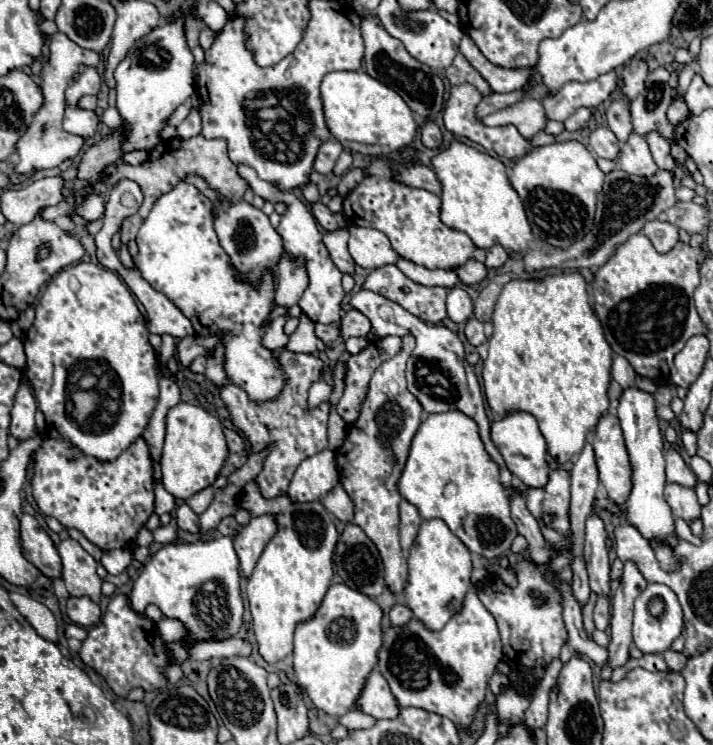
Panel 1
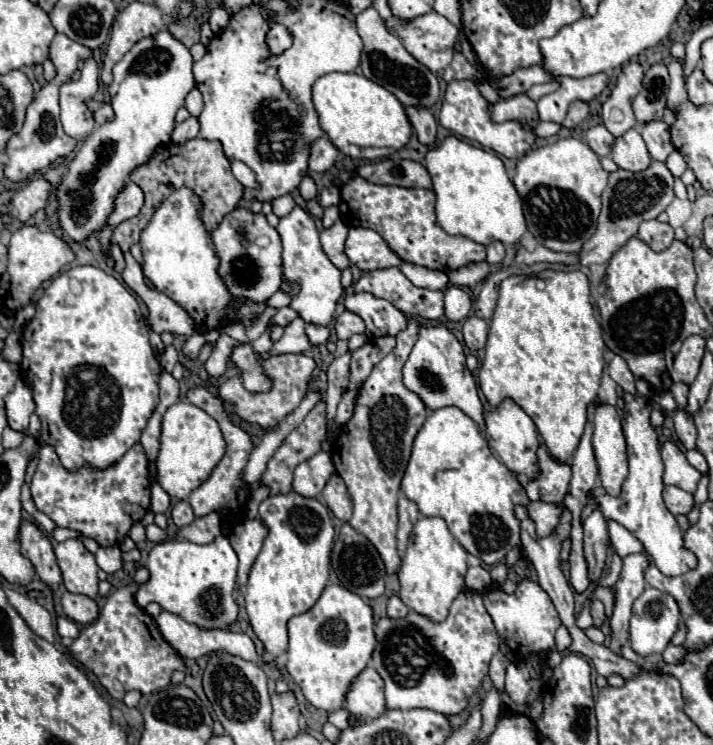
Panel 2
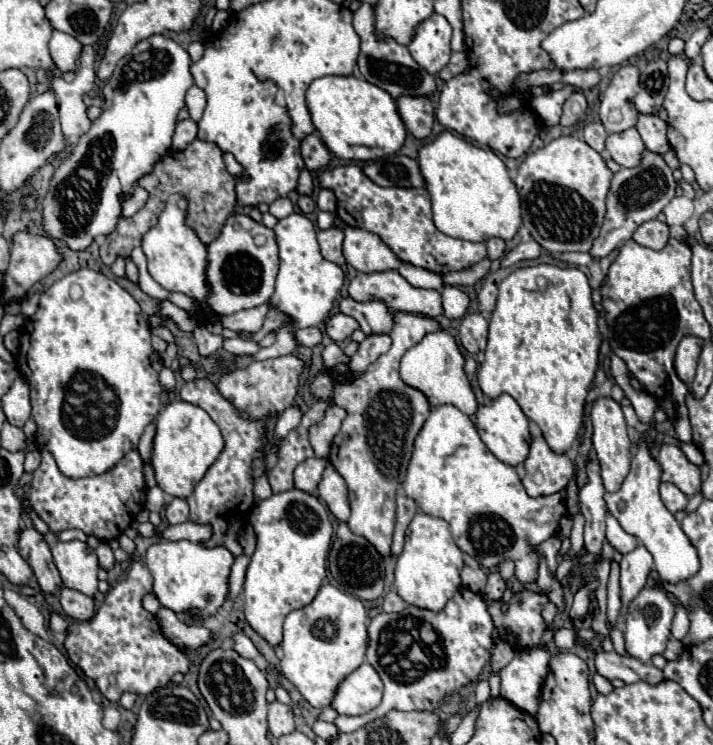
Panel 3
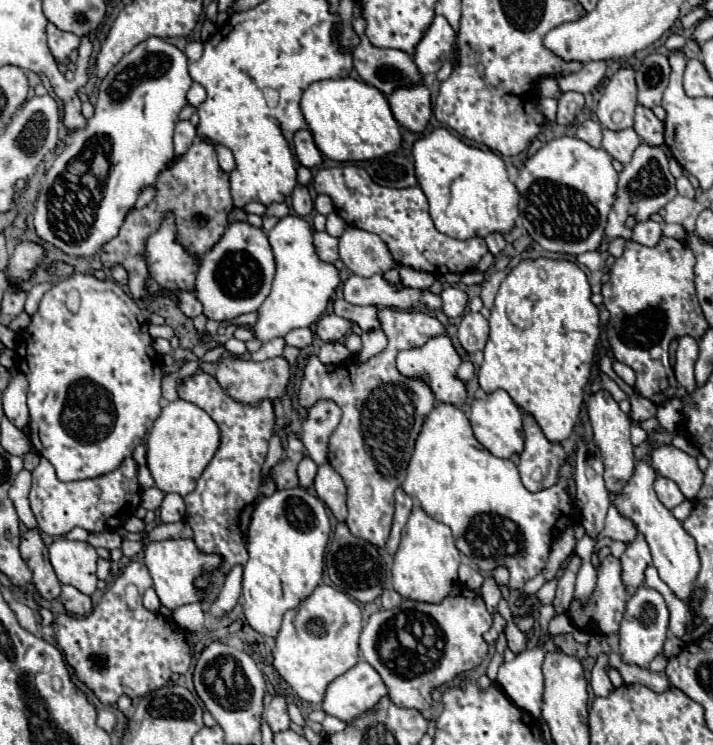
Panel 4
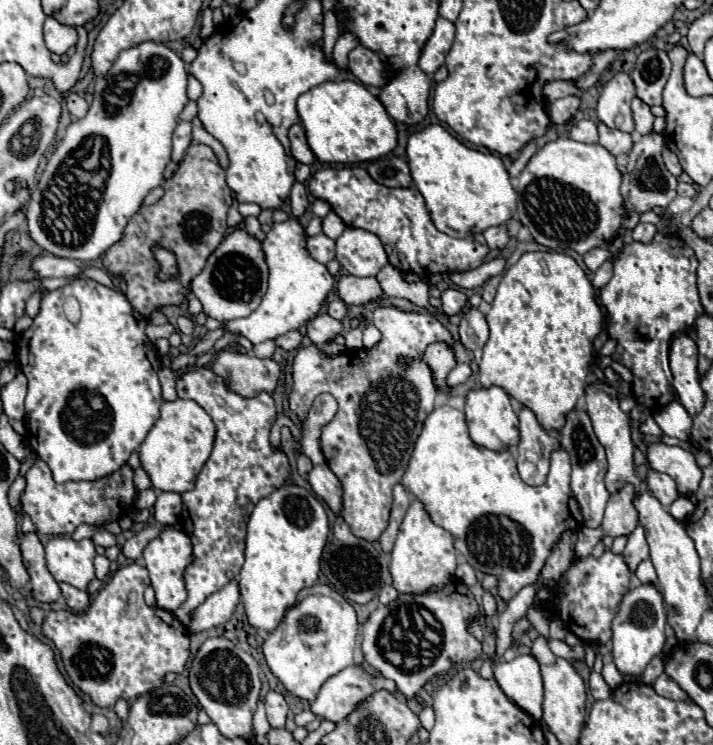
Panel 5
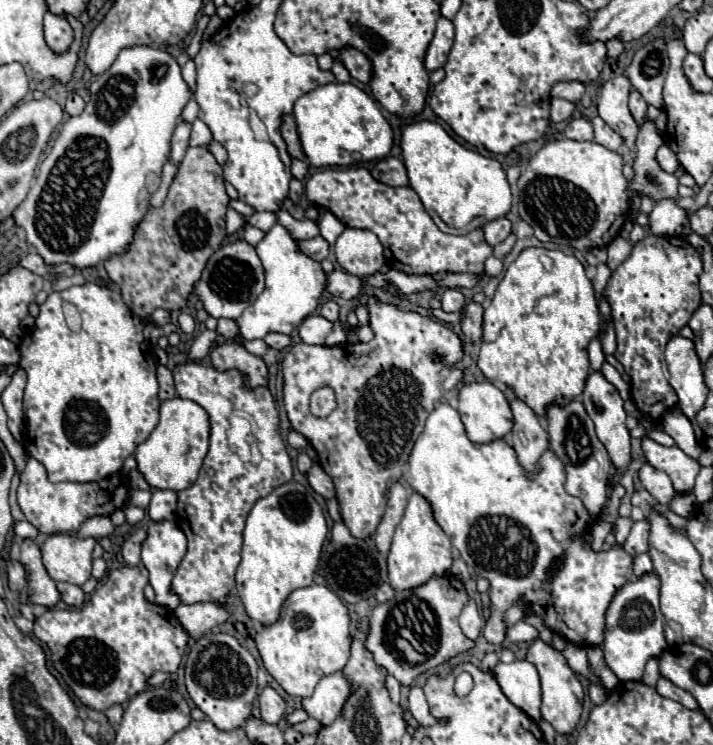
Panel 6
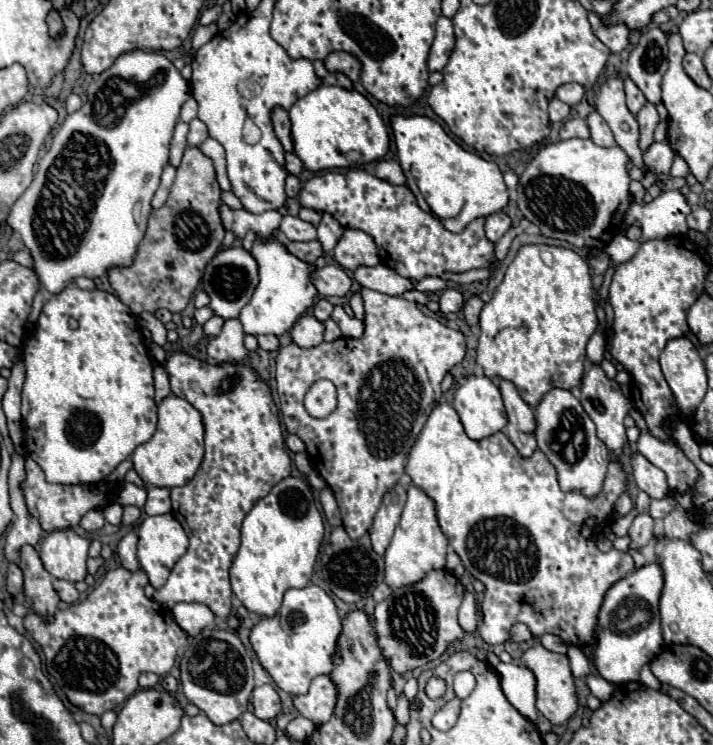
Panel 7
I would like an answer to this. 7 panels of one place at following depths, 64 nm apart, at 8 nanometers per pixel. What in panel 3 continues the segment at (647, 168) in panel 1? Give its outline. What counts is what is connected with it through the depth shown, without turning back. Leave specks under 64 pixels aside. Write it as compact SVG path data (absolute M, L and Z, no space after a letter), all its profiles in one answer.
M628 128L618 134L608 134L606 150L620 166L630 168L640 164L640 152L644 150L644 142L640 140L636 128Z

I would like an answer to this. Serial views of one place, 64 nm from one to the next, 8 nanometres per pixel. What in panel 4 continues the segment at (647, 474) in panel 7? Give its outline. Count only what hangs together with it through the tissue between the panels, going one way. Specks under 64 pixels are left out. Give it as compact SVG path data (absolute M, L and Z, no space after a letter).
M656 476L656 480L654 480L654 490L656 490L656 494L658 494L658 500L668 508L668 510L672 510L674 506L678 506L682 500L684 500L684 496L682 496L682 492L680 492L680 488L676 486L676 482L672 482L670 478L664 478L664 476Z

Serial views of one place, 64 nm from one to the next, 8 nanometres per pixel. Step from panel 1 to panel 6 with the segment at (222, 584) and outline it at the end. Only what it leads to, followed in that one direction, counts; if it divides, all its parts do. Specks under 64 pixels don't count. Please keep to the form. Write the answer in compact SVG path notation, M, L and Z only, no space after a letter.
M160 520L160 522L150 522L146 528L146 540L142 542L142 564L150 572L150 586L156 592L156 604L164 604L166 608L176 608L180 600L172 596L170 592L170 582L172 582L172 572L176 572L180 560L184 558L186 552L186 536L180 530L180 526L172 520Z

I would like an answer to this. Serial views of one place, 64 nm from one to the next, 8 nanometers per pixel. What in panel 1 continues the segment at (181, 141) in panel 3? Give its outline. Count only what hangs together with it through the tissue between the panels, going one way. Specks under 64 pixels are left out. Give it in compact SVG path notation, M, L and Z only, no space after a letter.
M192 108L192 112L188 114L188 118L176 128L176 130L178 130L178 136L184 138L184 140L186 140L186 138L192 138L192 136L198 136L198 134L200 134L200 128L202 128L200 122L202 122L202 120L200 120L200 112Z

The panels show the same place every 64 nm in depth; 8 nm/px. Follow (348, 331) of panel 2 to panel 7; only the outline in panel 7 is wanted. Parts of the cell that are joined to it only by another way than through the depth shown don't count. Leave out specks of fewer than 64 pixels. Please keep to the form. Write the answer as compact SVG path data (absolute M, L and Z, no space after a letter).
M302 316L290 328L290 338L300 348L314 348L324 340L324 326L314 316Z

